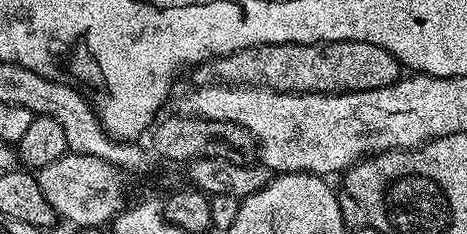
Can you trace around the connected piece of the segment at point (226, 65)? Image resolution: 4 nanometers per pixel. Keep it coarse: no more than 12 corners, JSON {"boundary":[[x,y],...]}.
{"boundary":[[364,41],[265,43],[192,65],[191,85],[356,93],[400,80]]}

